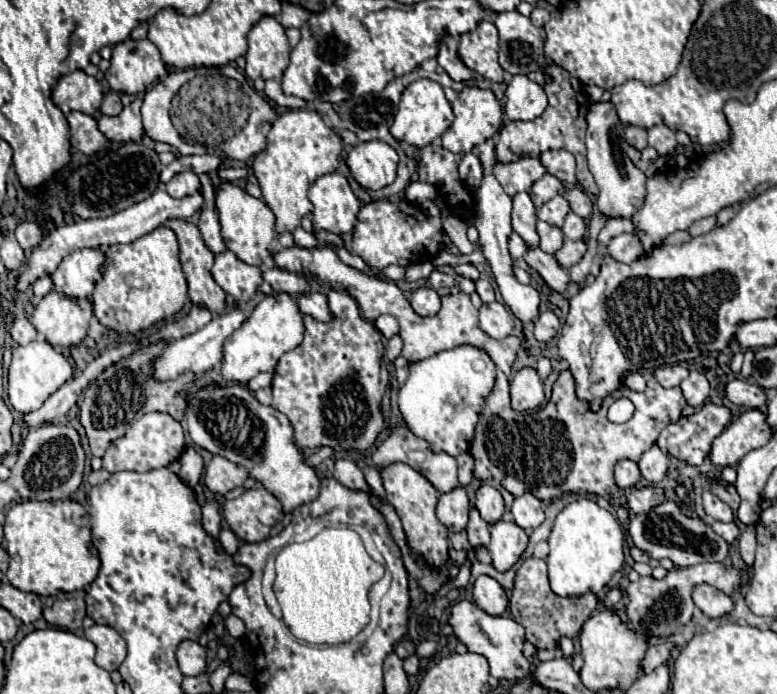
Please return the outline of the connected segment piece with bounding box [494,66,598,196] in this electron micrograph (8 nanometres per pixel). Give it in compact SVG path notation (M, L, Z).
M548 66L546 74L552 78L552 82L548 82L544 86L546 94L548 94L548 108L544 110L542 116L534 118L532 122L508 122L496 136L494 136L494 144L496 144L496 160L498 162L510 162L510 160L518 160L520 156L538 156L538 152L544 150L552 150L552 148L564 148L568 152L572 152L576 156L576 164L578 164L578 182L584 188L586 194L596 196L598 194L598 186L588 170L586 164L586 144L584 144L584 134L586 134L586 112L590 102L580 94L574 92L574 88L570 86L570 74L564 68L558 66Z

